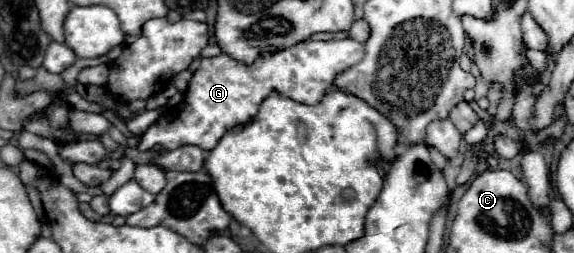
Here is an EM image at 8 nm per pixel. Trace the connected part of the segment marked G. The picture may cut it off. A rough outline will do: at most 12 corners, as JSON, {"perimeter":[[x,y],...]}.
{"perimeter":[[305,39],[251,63],[205,57],[137,149],[211,151],[271,91],[317,105],[355,39]]}

